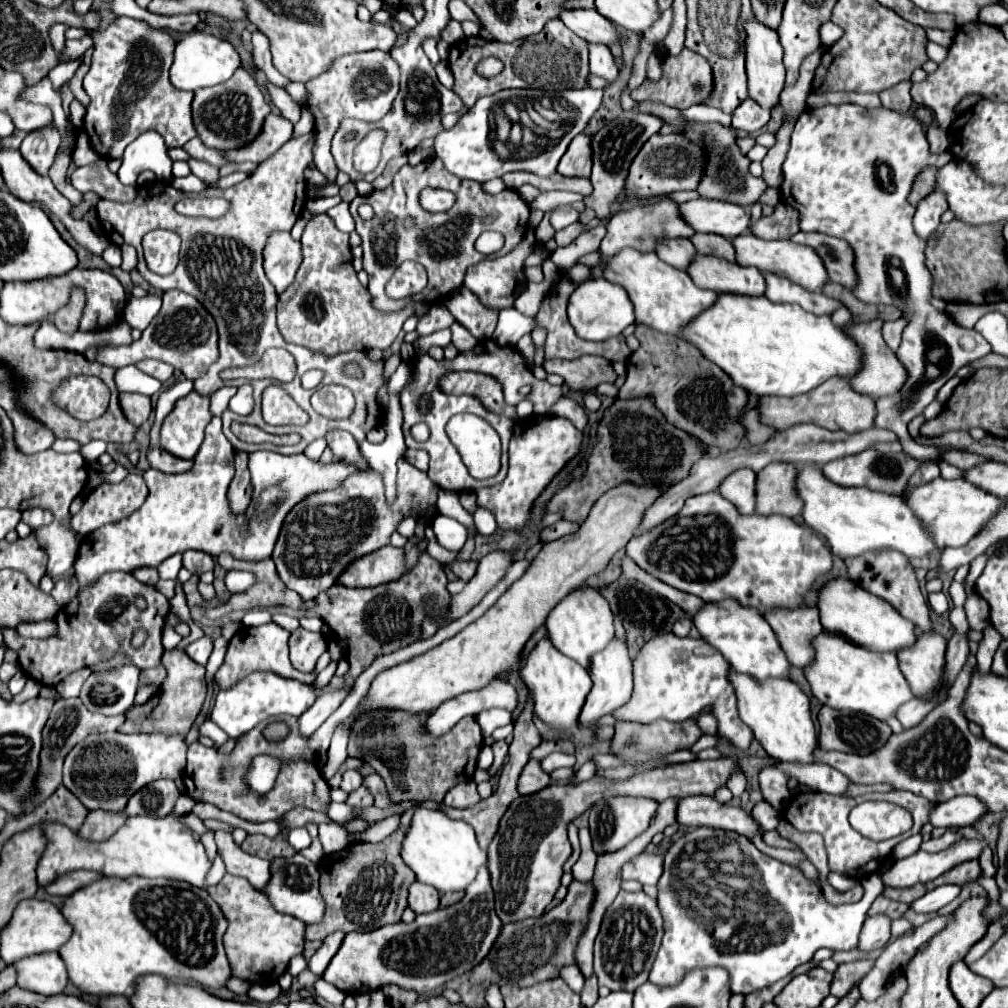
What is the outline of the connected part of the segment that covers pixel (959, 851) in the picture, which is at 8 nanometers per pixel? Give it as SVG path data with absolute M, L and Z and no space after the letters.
M963 838L961 842L937 854L921 850L915 856L893 862L893 866L881 874L883 884L887 884L889 888L911 888L915 884L931 882L943 872L951 870L953 866L979 858L985 846L987 846L987 840L977 842L977 840Z

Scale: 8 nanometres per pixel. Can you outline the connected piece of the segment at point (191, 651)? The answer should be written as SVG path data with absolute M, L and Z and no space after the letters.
M203 636L185 648L187 656L199 664L207 664L211 650L213 650L213 640L209 636Z

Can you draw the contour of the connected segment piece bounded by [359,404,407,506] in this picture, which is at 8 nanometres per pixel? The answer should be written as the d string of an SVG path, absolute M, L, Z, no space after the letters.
M389 404L389 420L385 424L387 438L381 444L371 444L363 440L359 446L373 470L377 470L383 476L385 484L385 498L387 506L391 506L397 498L397 486L395 486L395 474L397 474L397 460L403 458L407 446L403 442L403 432L401 432L401 408L399 404Z

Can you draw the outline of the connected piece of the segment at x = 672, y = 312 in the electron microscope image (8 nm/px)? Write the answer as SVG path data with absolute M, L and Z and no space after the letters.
M623 248L615 256L611 256L603 266L603 278L623 286L635 306L635 322L647 324L657 332L679 334L679 330L689 324L691 318L699 316L699 312L709 308L717 300L717 292L697 288L687 272L665 264L653 252L639 252L633 248Z

